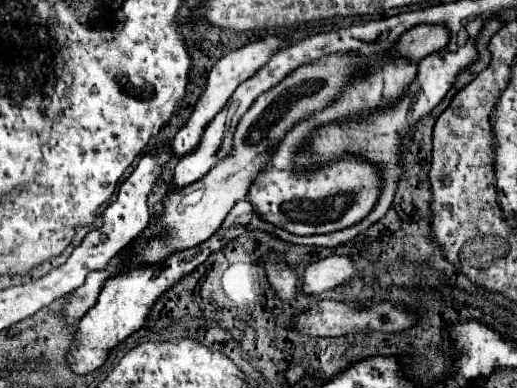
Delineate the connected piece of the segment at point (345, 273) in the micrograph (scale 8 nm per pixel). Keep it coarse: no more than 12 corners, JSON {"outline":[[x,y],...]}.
{"outline":[[329,256],[303,274],[301,292],[321,294],[353,276],[347,256]]}

